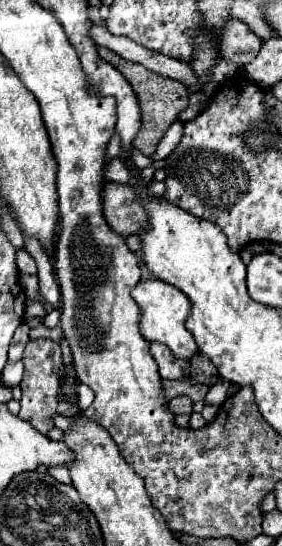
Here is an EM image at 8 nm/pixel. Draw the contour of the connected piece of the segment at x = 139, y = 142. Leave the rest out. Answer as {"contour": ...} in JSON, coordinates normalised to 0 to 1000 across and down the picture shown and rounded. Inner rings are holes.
{"contour":[[[348,88],[348,99],[362,110],[390,114],[411,128],[426,128],[440,136],[440,143],[461,150],[461,158],[475,161],[489,187],[496,187],[496,201],[504,201],[504,234],[475,256],[475,271],[496,275],[511,286],[539,289],[539,282],[553,278],[553,267],[574,256],[574,249],[589,245],[589,238],[610,231],[610,223],[631,216],[631,209],[667,198],[681,168],[645,150],[624,150],[610,143],[525,132],[511,121],[496,121],[482,114],[454,114],[383,88]]]}

